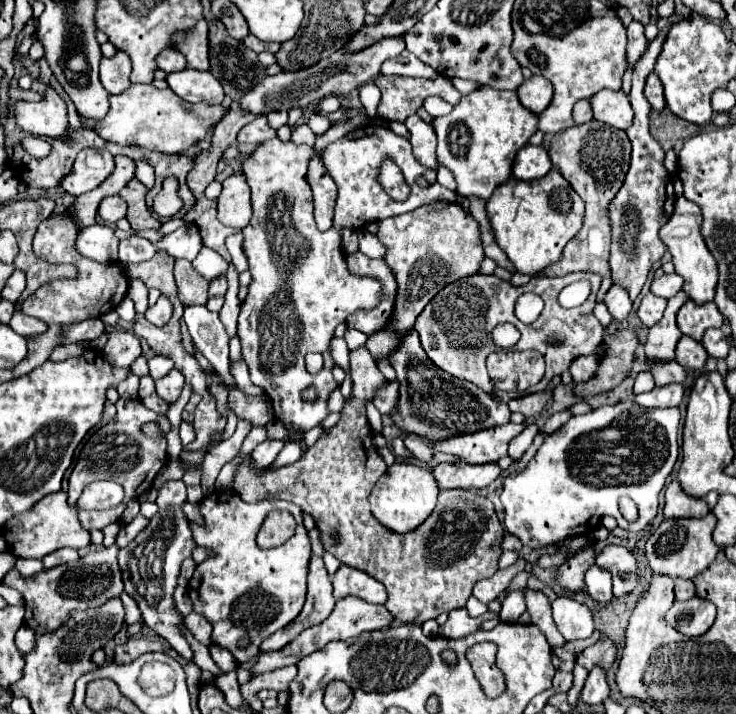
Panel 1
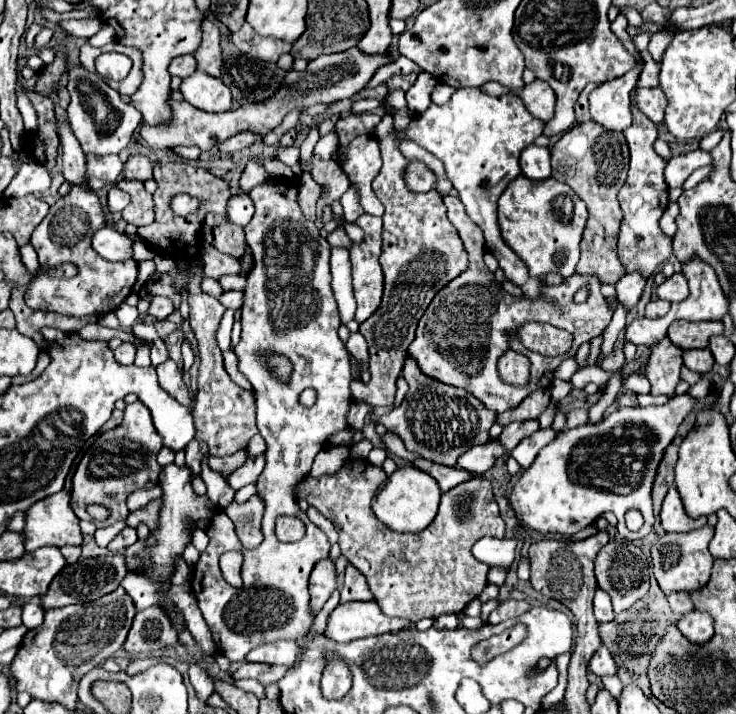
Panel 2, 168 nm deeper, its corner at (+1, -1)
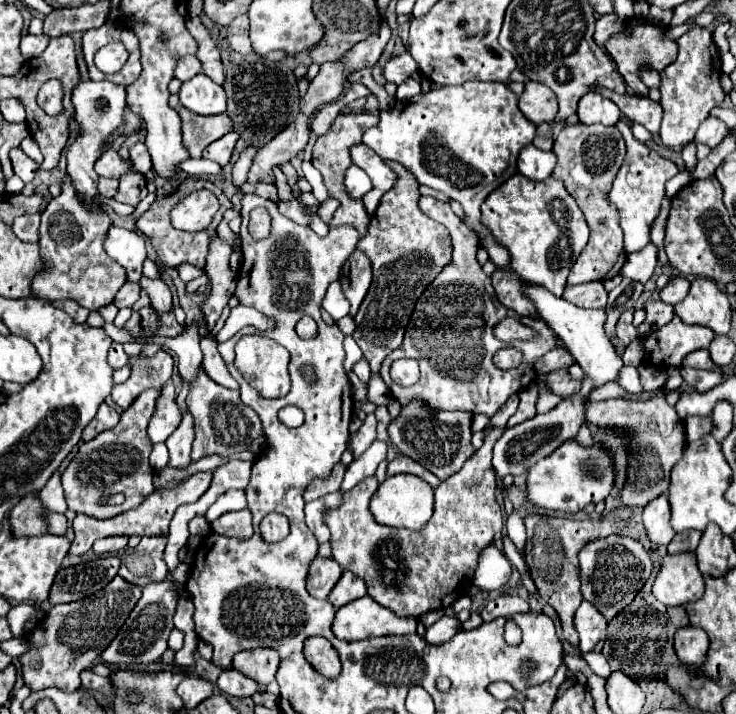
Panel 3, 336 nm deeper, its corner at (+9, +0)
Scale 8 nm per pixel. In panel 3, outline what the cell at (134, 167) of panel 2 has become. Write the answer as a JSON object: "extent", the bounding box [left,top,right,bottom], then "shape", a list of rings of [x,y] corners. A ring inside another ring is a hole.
{"extent":[131,143,151,173],"shape":[[[135,143],[131,147],[131,159],[133,159],[133,165],[135,165],[137,171],[147,173],[151,169],[151,157],[149,157],[149,151],[147,151],[145,143]]]}

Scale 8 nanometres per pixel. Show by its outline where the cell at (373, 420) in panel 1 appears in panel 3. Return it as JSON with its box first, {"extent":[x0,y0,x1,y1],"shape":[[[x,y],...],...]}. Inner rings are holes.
{"extent":[353,357,371,383],"shape":[[[361,357],[361,359],[353,365],[353,373],[355,373],[363,383],[367,383],[367,381],[369,381],[371,369],[369,369],[369,363],[367,363],[367,359],[365,359],[365,357]]]}

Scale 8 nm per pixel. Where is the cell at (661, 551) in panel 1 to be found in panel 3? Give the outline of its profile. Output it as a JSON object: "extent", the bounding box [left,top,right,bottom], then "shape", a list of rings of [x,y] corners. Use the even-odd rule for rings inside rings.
{"extent":[653,553,703,607],"shape":[[[695,553],[665,555],[661,571],[653,583],[653,595],[665,607],[687,605],[701,599],[703,583],[703,575],[695,563]]]}

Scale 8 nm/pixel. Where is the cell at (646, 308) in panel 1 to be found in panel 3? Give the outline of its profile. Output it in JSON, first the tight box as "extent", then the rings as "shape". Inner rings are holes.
{"extent":[637,299,673,337],"shape":[[[651,299],[645,303],[645,311],[647,311],[647,319],[637,327],[637,333],[641,337],[645,337],[647,333],[667,325],[673,319],[673,305],[663,303],[661,299]]]}

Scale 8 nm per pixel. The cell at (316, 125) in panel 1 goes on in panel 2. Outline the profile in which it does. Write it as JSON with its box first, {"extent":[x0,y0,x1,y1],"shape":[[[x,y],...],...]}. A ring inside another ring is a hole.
{"extent":[315,132,337,160],"shape":[[[329,132],[329,134],[321,136],[321,138],[319,138],[319,142],[317,142],[317,146],[315,146],[317,156],[321,156],[321,158],[325,158],[325,160],[327,160],[327,158],[331,158],[333,148],[337,148],[335,144],[337,144],[337,136],[333,136],[333,132]]]}

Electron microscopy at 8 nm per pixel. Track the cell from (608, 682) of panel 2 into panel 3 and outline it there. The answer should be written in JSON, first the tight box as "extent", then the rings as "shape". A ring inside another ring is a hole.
{"extent":[583,653,611,677],"shape":[[[589,653],[589,655],[583,655],[583,659],[589,663],[589,667],[591,667],[597,675],[609,677],[611,669],[609,669],[609,663],[607,663],[607,659],[605,659],[603,653]]]}

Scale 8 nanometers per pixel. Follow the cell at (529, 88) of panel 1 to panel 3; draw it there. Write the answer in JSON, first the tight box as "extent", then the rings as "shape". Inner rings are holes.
{"extent":[519,81,557,125],"shape":[[[529,81],[519,97],[519,109],[535,125],[551,123],[557,115],[557,97],[549,87]]]}

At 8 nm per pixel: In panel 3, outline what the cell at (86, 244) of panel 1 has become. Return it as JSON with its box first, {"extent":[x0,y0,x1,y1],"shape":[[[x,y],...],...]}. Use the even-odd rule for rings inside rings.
{"extent":[105,227,147,281],"shape":[[[111,227],[105,241],[105,251],[127,269],[129,281],[141,279],[143,261],[147,259],[145,235],[123,227]]]}

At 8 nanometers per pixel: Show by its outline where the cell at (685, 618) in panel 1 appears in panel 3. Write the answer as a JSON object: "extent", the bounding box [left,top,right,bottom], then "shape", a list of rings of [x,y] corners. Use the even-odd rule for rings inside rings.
{"extent":[673,627,709,667],"shape":[[[683,627],[683,629],[677,629],[673,647],[675,647],[679,663],[701,667],[707,659],[709,639],[707,639],[707,633],[703,629]]]}

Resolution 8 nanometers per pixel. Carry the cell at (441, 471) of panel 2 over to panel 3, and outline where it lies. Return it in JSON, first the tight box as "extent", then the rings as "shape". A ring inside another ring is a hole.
{"extent":[387,455,439,487],"shape":[[[397,455],[393,461],[389,461],[389,469],[387,475],[399,475],[399,473],[409,473],[409,475],[417,475],[423,481],[427,481],[431,487],[439,485],[439,479],[435,479],[435,475],[431,475],[429,471],[425,471],[425,467],[421,467],[417,461],[409,459],[407,455]]]}

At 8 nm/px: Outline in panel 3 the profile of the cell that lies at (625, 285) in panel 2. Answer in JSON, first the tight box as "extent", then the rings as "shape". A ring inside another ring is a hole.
{"extent":[621,243,657,283],"shape":[[[649,243],[641,251],[627,255],[627,261],[621,269],[621,275],[629,277],[633,281],[647,283],[655,271],[655,265],[657,265],[657,247],[653,243]]]}

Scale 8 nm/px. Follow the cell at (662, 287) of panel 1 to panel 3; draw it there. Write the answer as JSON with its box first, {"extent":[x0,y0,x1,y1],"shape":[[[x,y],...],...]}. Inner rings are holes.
{"extent":[659,277,691,305],"shape":[[[675,277],[675,279],[671,279],[671,281],[665,285],[665,289],[661,289],[659,297],[661,297],[661,301],[675,305],[675,303],[679,303],[681,299],[685,299],[685,295],[689,293],[689,287],[691,287],[689,279],[685,279],[685,277]]]}

